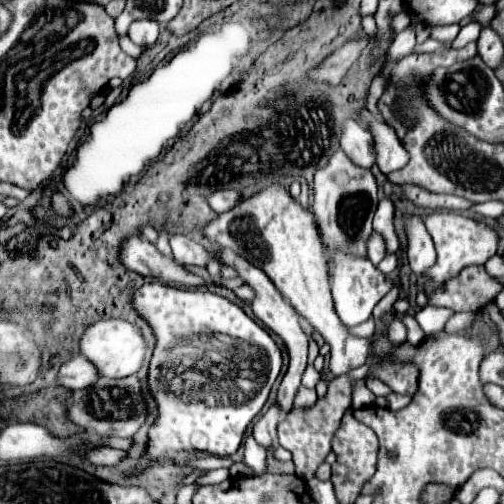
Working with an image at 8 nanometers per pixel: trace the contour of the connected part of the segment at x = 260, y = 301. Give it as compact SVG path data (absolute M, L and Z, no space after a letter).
M236 257L234 259L234 267L238 271L238 275L256 291L256 297L252 301L252 311L254 315L270 329L274 331L286 345L286 351L288 351L288 369L286 369L286 375L278 387L278 405L282 409L282 413L288 413L292 407L294 407L294 397L296 397L296 391L300 387L300 379L302 379L302 373L306 369L306 357L308 357L308 337L304 335L302 327L300 327L300 317L298 313L292 309L290 303L284 301L284 297L278 293L278 289L274 287L274 283L266 277L264 271L256 269L254 265L250 265L246 259L242 257Z

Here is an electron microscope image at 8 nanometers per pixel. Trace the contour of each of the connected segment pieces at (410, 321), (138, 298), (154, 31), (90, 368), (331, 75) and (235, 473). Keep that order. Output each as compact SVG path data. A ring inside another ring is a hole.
M404 314L402 321L404 321L406 327L408 327L408 343L410 343L410 345L420 345L420 343L424 343L426 335L424 335L424 331L420 329L418 321L410 314Z
M152 281L136 289L134 297L130 297L130 305L152 327L156 337L156 347L148 367L148 391L158 409L158 415L148 429L148 445L142 457L144 463L132 473L146 469L150 463L160 461L168 453L196 449L220 457L234 455L246 427L262 411L272 383L282 369L282 353L276 341L238 305L210 291L176 289Z
M150 19L134 21L134 25L130 25L130 31L128 31L130 39L140 47L154 45L158 39L158 33L160 33L160 25L156 21L150 21Z
M76 355L76 359L64 361L60 365L60 371L56 377L56 383L70 389L70 391L82 389L94 381L96 381L94 365L90 365L90 361L84 361L82 355Z
M370 35L366 39L352 39L352 41L348 41L342 49L334 51L320 67L312 69L308 73L308 79L316 81L316 83L328 81L330 85L338 85L340 79L346 75L346 71L358 61L360 53L368 45L368 39L370 39Z
M238 461L230 467L230 477L254 477L258 475L254 469L250 469L244 461Z

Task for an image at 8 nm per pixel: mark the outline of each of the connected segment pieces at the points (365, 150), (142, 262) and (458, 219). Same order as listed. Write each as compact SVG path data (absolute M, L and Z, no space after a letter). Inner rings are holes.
M346 121L346 129L342 129L340 145L354 165L362 169L370 169L376 163L374 139L370 131L364 129L358 121Z
M130 237L122 245L122 263L140 275L156 277L166 283L180 283L186 287L198 287L206 285L206 281L194 273L190 273L186 267L176 263L172 257L162 255L150 241Z
M434 211L424 217L426 229L434 239L436 247L436 263L426 271L426 283L424 293L430 297L440 285L450 281L452 277L458 277L458 273L464 267L470 265L484 265L492 255L496 255L498 249L498 233L494 227L488 227L486 223L478 223L470 217L462 217L454 211Z

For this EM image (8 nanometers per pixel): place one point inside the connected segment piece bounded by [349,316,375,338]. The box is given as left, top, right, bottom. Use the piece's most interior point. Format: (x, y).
(366, 329)

